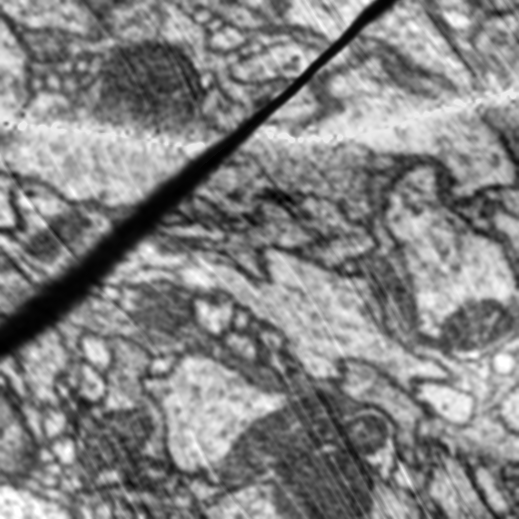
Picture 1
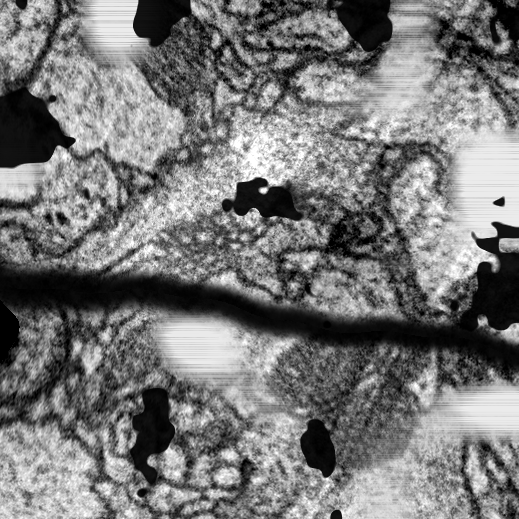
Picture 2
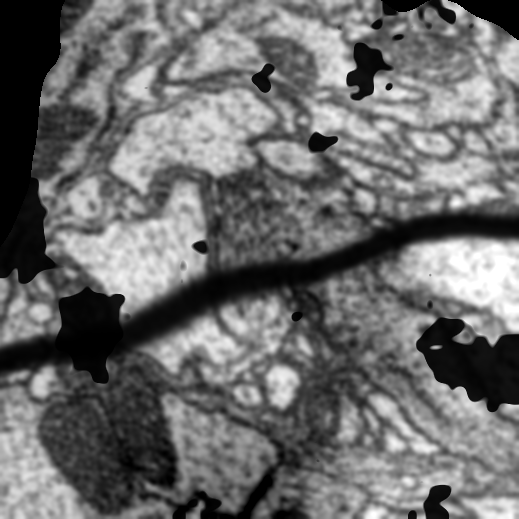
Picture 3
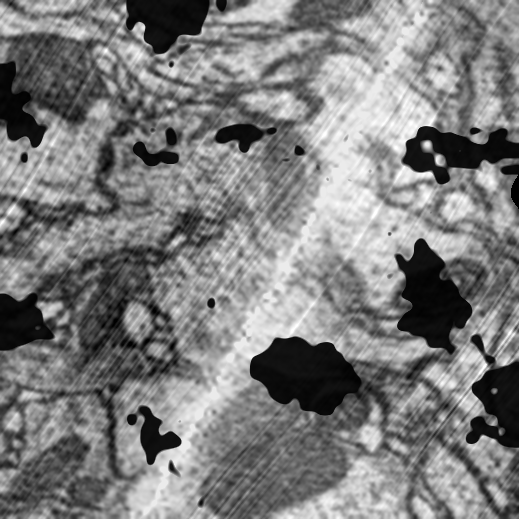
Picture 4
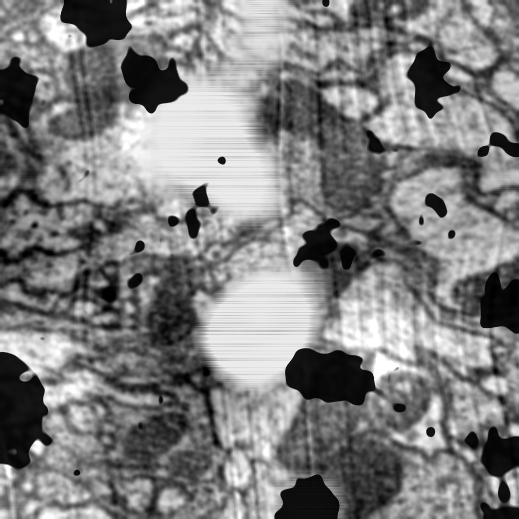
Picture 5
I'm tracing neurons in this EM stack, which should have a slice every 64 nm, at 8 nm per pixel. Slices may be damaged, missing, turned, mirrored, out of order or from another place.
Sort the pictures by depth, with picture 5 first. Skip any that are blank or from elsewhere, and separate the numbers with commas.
5, 4, 3, 2, 1

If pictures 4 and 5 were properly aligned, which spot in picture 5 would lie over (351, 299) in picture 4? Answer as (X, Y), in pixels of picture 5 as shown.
(412, 279)

